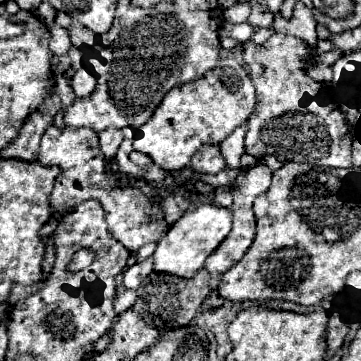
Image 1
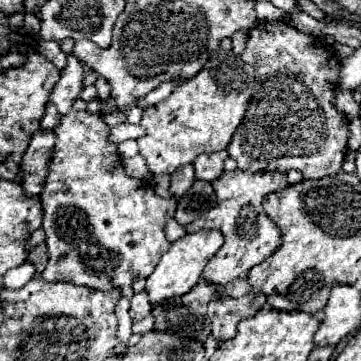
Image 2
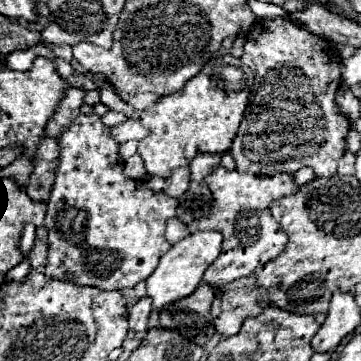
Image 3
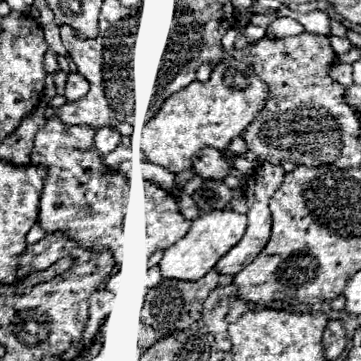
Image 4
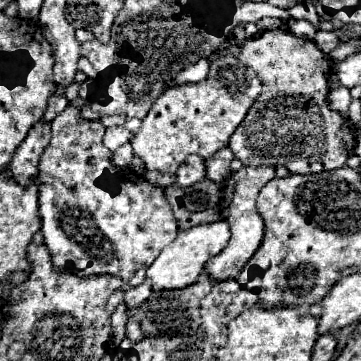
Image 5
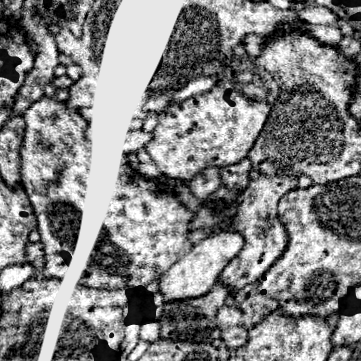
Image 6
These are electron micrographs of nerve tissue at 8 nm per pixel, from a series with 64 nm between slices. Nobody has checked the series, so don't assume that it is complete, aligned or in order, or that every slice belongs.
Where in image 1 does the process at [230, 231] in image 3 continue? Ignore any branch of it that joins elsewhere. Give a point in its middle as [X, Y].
[251, 183]

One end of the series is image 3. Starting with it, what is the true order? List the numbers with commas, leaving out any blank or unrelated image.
3, 2, 6, 5, 4, 1

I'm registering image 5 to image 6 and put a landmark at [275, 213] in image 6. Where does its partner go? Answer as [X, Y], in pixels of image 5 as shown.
[257, 207]

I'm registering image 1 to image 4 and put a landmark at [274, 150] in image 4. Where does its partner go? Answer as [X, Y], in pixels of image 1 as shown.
[264, 150]

